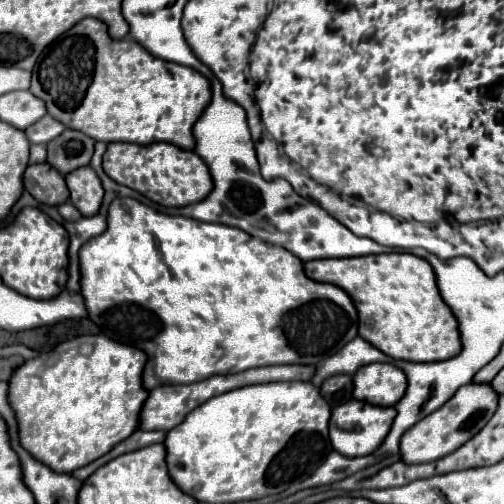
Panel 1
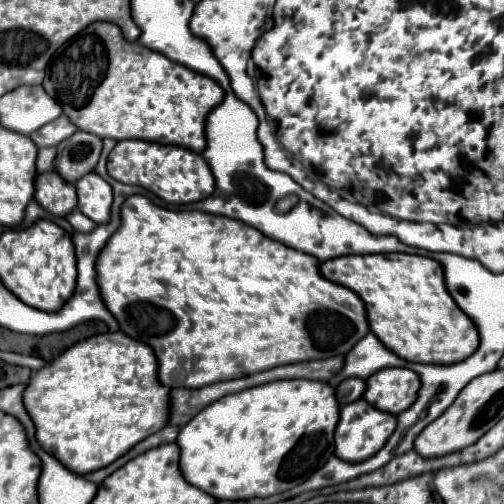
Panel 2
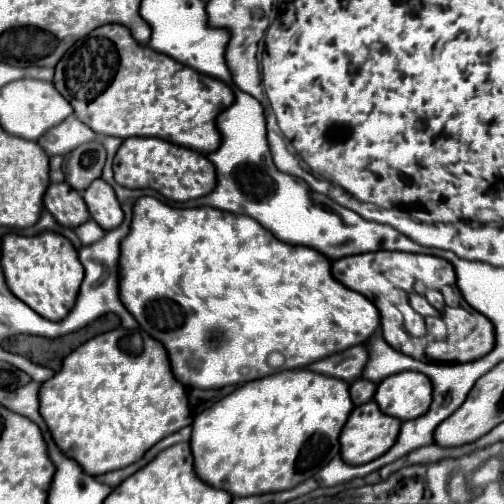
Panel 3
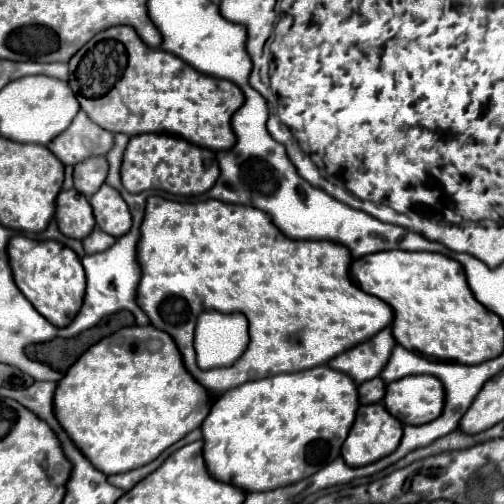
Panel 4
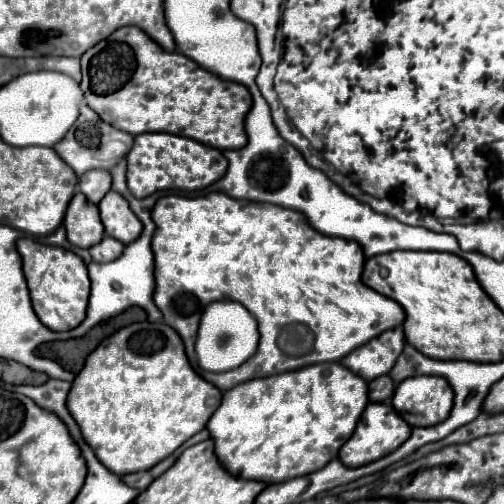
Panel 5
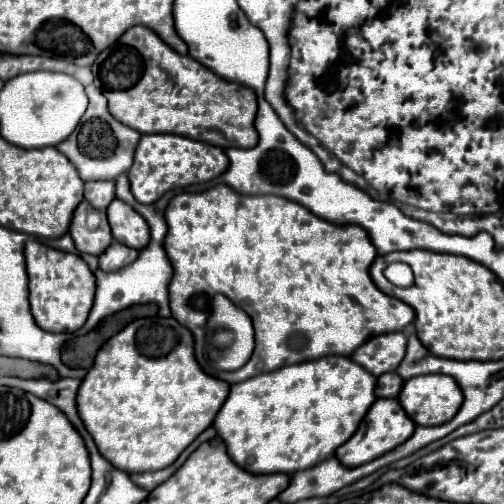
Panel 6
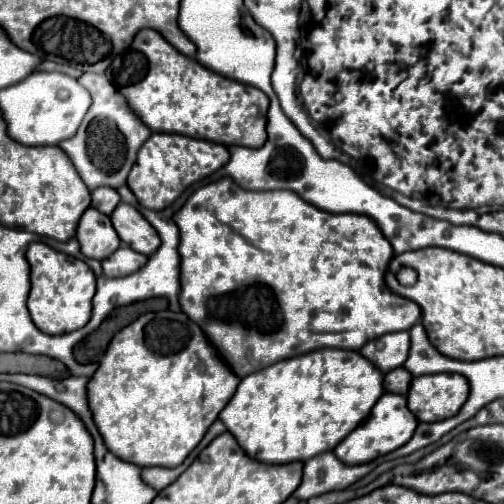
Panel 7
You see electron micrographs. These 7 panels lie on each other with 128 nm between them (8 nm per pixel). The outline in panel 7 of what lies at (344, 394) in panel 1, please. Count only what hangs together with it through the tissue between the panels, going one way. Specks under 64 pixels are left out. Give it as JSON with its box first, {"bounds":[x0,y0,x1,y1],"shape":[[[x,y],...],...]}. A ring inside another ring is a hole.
{"bounds":[384,368,412,396],"shape":[[[396,368],[396,370],[384,374],[384,390],[386,392],[396,392],[396,394],[406,396],[410,382],[412,382],[412,376],[406,368]]]}

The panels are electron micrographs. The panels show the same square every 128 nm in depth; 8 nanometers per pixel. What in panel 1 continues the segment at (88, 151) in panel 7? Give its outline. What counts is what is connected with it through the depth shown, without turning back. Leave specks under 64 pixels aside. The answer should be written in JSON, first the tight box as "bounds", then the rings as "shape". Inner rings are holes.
{"bounds":[24,114,64,144],"shape":[[[46,114],[44,120],[38,120],[36,124],[32,124],[32,128],[26,128],[24,132],[32,144],[48,144],[58,134],[62,134],[62,130],[64,130],[64,124],[60,124],[58,120]]]}

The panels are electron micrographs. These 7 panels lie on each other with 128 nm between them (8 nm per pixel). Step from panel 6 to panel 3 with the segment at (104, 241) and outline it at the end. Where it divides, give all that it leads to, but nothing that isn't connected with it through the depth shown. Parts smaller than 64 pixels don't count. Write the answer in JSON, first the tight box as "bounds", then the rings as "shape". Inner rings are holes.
{"bounds":[42,182,88,228],"shape":[[[66,182],[50,184],[44,192],[42,204],[56,218],[56,222],[68,228],[76,228],[88,218],[88,210],[80,192],[76,192]]]}

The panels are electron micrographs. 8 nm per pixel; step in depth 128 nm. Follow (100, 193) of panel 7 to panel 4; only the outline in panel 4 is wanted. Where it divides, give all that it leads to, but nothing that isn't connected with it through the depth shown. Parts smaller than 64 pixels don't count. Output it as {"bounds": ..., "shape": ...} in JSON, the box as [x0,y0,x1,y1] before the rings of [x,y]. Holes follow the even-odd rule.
{"bounds":[74,156,108,198],"shape":[[[88,156],[80,164],[74,164],[74,188],[90,198],[106,180],[108,162],[106,156]]]}

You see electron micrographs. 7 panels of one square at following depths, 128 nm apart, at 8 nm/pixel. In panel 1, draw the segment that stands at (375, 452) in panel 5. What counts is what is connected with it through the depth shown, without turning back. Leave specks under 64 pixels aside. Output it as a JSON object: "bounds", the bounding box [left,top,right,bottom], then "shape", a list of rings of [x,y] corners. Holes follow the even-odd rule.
{"bounds":[330,400,396,458],"shape":[[[348,400],[346,404],[340,404],[332,410],[330,418],[330,442],[336,452],[356,458],[356,456],[368,456],[372,454],[388,434],[392,422],[396,418],[394,406],[374,406],[362,400]]]}

